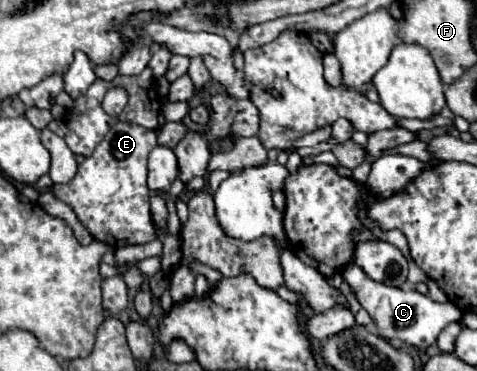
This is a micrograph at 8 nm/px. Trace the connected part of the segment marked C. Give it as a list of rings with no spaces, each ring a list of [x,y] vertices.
[[[349,264],[343,270],[343,278],[353,288],[359,304],[375,320],[379,334],[387,340],[403,340],[415,348],[429,348],[447,324],[461,320],[461,310],[453,302],[439,304],[433,302],[429,296],[419,294],[417,290],[401,290],[401,288],[379,284],[375,280],[369,280],[365,272],[361,272],[361,268],[357,268],[355,264]]]

